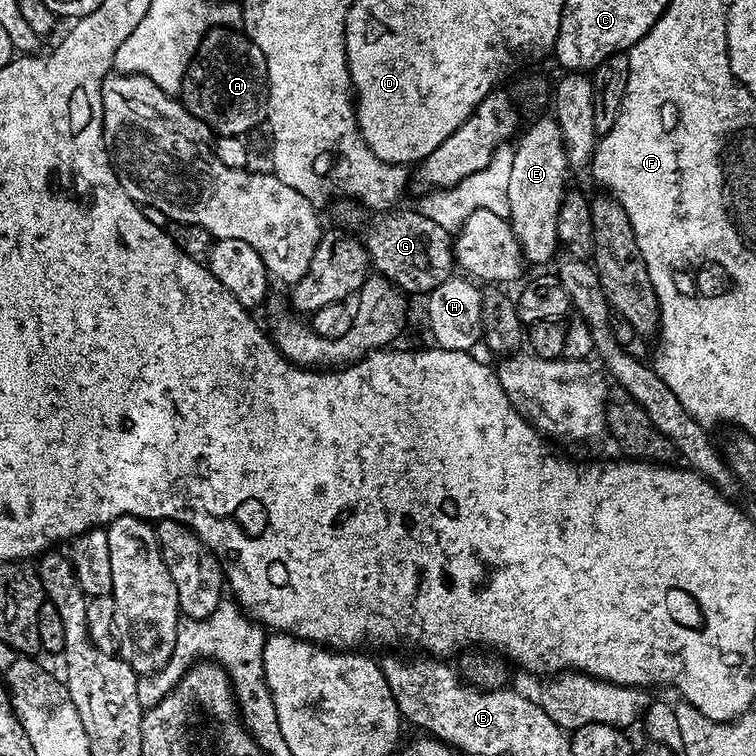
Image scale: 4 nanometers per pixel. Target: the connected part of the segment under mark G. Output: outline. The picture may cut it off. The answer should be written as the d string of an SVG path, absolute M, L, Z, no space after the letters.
M376 210L371 213L372 216L364 224L364 233L362 239L364 248L368 251L368 259L371 267L379 275L387 280L392 280L399 288L403 288L405 293L421 292L427 294L434 291L442 282L446 282L454 274L454 240L438 222L426 218L418 210L412 212L396 212L400 210Z

